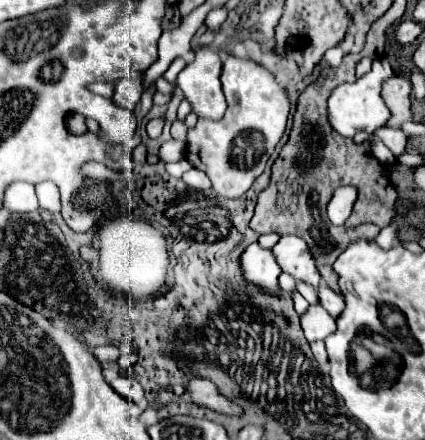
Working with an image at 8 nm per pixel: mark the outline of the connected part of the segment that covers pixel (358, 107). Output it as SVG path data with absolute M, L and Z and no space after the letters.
M377 59L377 61L373 61L373 69L367 75L363 75L355 83L339 85L331 93L329 107L327 107L327 117L329 117L331 127L343 137L355 137L357 131L375 133L379 127L385 127L391 117L391 111L387 109L387 105L381 99L381 83L393 75L395 73L393 73L391 65L387 63L387 59Z

